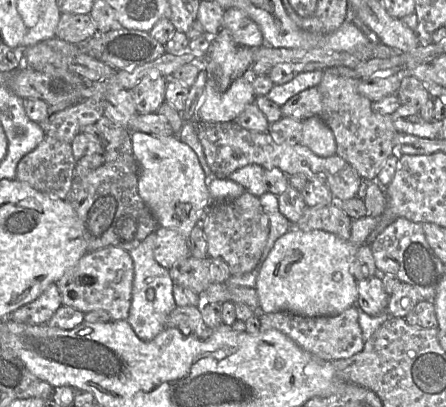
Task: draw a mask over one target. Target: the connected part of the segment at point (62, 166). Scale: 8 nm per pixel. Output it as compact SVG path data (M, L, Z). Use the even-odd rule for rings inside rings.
M45 134L44 140L19 161L17 180L52 198L66 200L76 165L71 144Z

